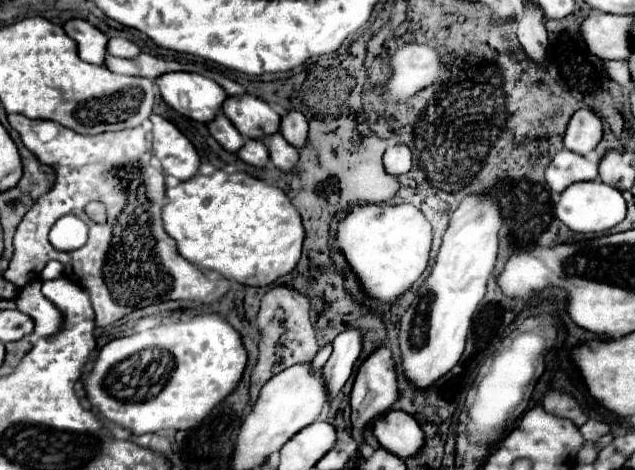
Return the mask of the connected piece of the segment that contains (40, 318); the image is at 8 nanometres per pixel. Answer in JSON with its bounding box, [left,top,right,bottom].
[16,280,62,338]

